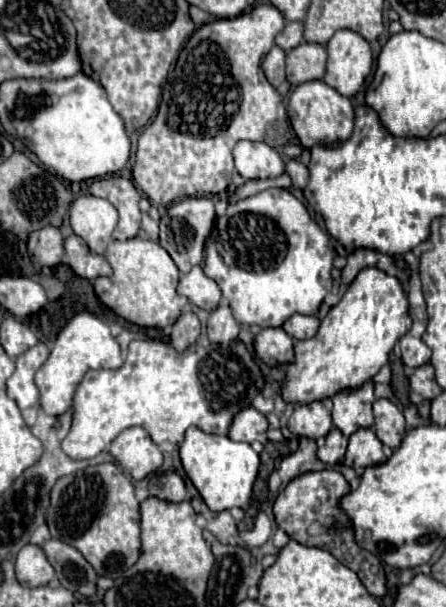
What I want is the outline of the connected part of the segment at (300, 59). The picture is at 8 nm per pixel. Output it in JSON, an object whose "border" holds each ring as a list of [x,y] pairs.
{"border":[[[303,42],[287,52],[287,80],[297,86],[309,80],[321,80],[325,74],[327,50],[321,44]]]}

